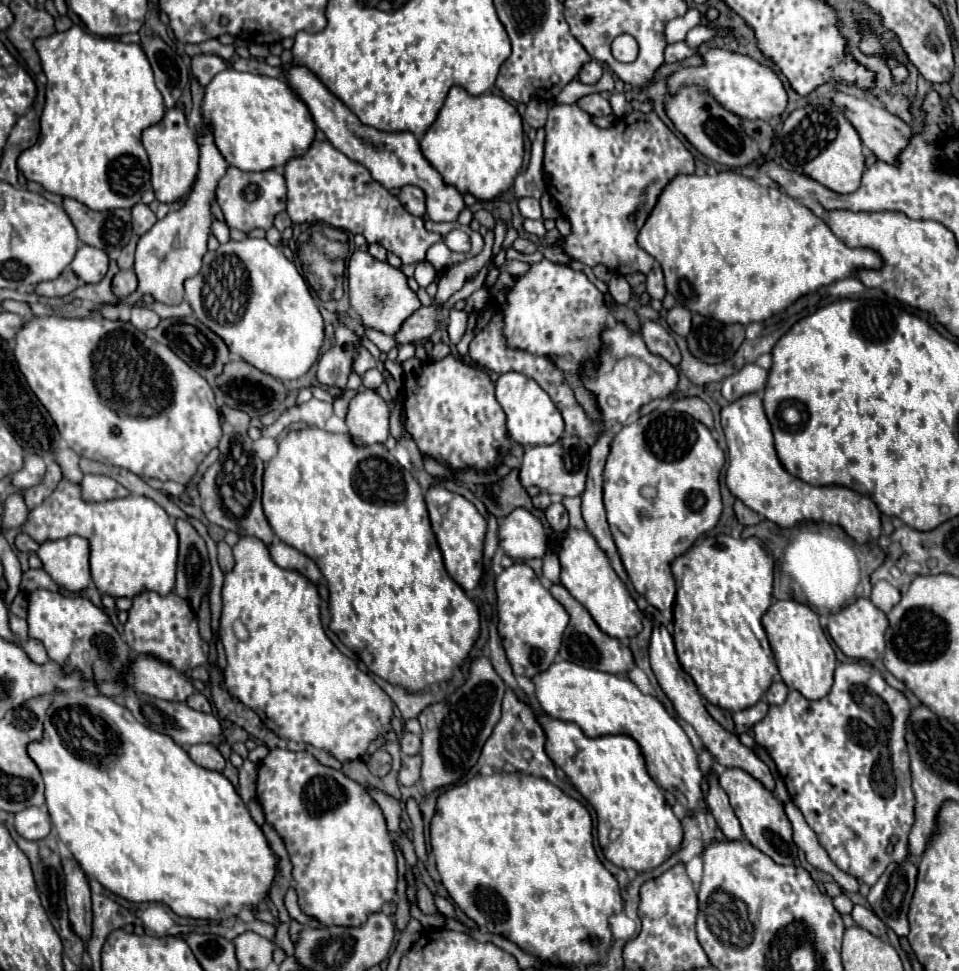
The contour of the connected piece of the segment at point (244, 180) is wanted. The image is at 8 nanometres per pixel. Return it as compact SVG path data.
M228 167L226 175L218 183L216 201L224 211L226 225L248 233L250 229L270 229L276 213L286 209L286 183L276 169L262 173L246 173L236 167Z

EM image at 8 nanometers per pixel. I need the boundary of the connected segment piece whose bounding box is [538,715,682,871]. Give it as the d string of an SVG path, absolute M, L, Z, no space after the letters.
M538 715L546 731L546 753L560 767L574 787L580 791L584 799L596 809L598 815L598 843L604 851L604 857L622 869L648 871L662 865L670 855L680 851L682 847L682 825L674 815L672 807L664 799L664 791L652 781L648 769L644 765L644 755L640 753L640 745L632 741L628 735L602 735L598 739L586 737L584 731L576 723L566 723L552 719L548 715Z

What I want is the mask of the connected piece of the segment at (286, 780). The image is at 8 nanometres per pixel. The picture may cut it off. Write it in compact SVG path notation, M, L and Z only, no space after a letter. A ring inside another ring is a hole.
M272 749L258 763L258 801L264 809L266 821L284 839L290 861L294 865L292 875L298 881L296 893L302 911L322 925L360 927L368 915L380 911L386 901L392 901L396 893L396 855L390 841L384 815L378 803L356 781L348 779L342 771L320 765L310 753Z

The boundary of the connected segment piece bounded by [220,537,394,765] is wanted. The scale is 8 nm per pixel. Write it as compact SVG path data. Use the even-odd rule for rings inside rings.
M240 537L240 541L234 545L234 559L236 565L230 573L226 573L222 585L220 617L220 639L228 659L224 671L228 691L252 711L256 711L264 725L278 737L314 745L344 765L362 759L366 749L378 737L392 731L394 711L390 697L326 637L320 623L320 595L312 581L308 581L298 571L278 567L258 537ZM234 619L242 619L250 631L248 641L238 641L234 637Z

